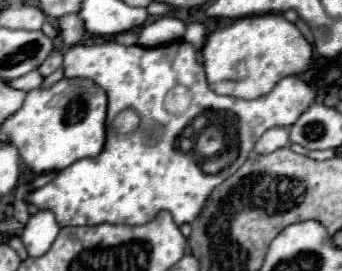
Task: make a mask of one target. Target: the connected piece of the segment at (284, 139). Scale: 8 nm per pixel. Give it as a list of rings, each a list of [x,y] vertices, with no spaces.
[[[272,127],[268,129],[254,145],[254,153],[272,153],[280,147],[286,147],[288,145],[288,129],[284,127]]]

